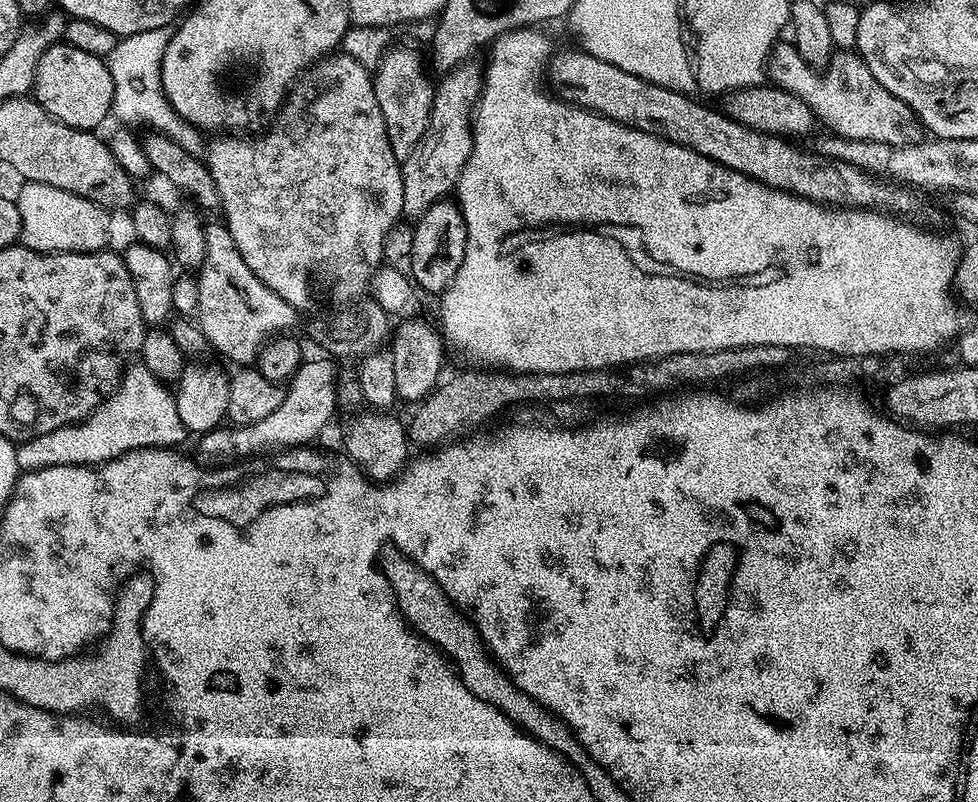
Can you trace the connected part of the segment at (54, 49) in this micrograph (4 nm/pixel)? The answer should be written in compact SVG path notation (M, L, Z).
M61 42L51 44L38 62L34 98L54 119L66 126L96 130L112 112L114 82L107 63L101 57Z

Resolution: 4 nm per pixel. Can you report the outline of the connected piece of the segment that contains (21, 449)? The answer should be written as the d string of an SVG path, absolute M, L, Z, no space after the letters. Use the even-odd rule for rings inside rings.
M143 366L133 367L120 387L85 420L16 444L18 466L33 472L50 466L99 466L139 448L176 448L186 437L173 389Z

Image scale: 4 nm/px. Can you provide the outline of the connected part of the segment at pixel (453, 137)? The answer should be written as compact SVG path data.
M472 63L451 68L435 85L430 126L426 126L422 142L418 142L416 149L404 159L400 169L405 217L419 218L434 206L434 202L451 197L457 191L460 175L472 153L472 122L480 92L484 89L484 68Z

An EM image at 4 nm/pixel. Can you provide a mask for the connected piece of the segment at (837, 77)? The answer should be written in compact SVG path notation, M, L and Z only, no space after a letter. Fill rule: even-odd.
M837 51L822 75L816 70L805 73L804 84L791 85L790 91L810 108L821 125L828 127L824 128L831 135L888 143L891 147L905 147L922 140L922 125L915 110L902 98L890 94L855 51Z

